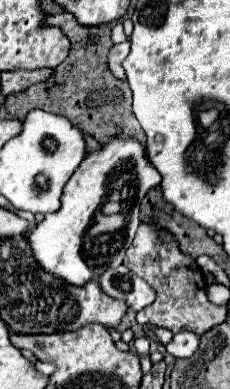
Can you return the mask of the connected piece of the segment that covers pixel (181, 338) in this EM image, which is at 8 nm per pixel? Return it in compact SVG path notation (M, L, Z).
M181 330L177 334L173 334L171 342L165 346L165 350L175 356L175 358L189 358L193 356L193 352L197 350L199 346L199 340L201 336L197 332L191 332L191 330Z

